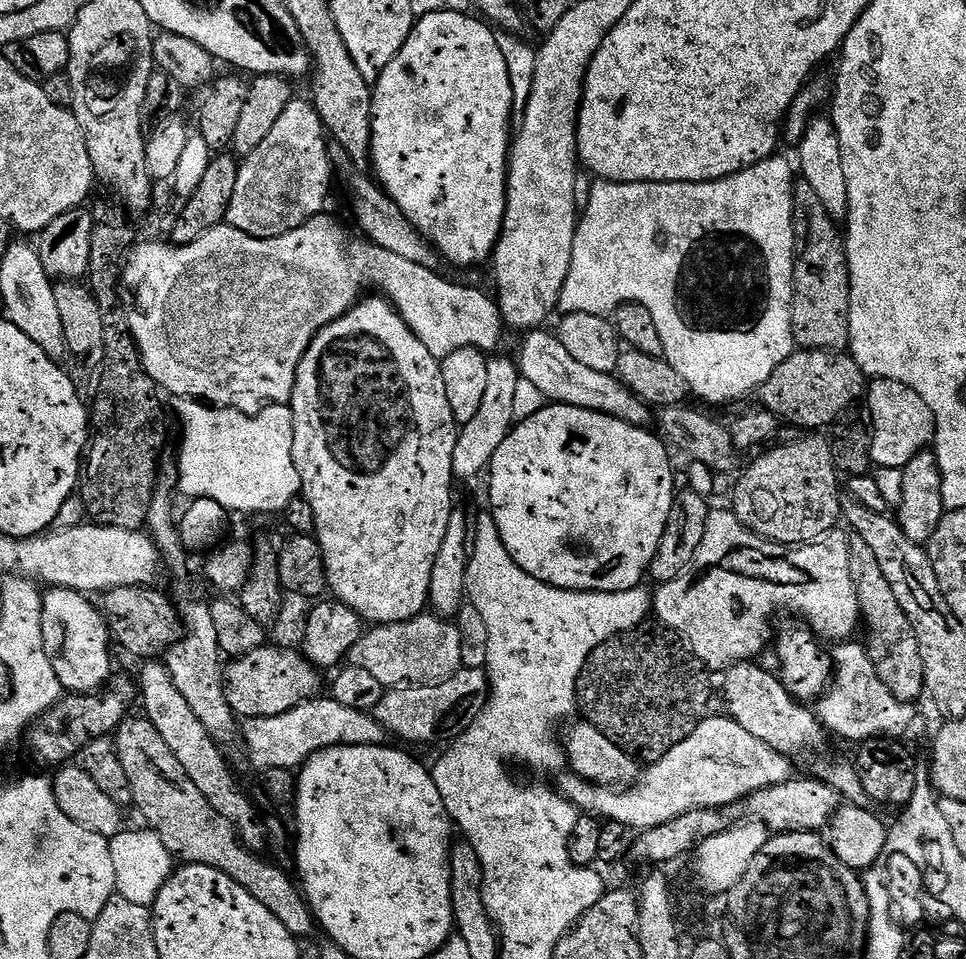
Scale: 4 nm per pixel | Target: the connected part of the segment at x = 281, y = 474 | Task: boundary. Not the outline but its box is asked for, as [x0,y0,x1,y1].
[175,398,301,514]

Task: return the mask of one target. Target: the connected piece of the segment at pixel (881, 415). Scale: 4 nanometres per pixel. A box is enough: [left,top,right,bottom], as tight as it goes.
[866,379,936,468]

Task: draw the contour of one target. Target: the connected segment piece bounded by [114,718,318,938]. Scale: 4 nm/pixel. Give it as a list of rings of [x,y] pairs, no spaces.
[[[125,718],[121,722],[114,739],[118,759],[126,769],[126,778],[130,782],[132,804],[144,815],[143,823],[156,832],[166,850],[177,861],[210,866],[226,874],[226,878],[238,882],[246,894],[258,898],[258,902],[262,902],[262,906],[266,906],[266,910],[270,910],[270,914],[274,914],[274,918],[278,918],[278,922],[282,922],[292,936],[311,937],[311,932],[317,931],[318,925],[297,881],[293,877],[292,881],[278,865],[263,860],[263,855],[251,852],[240,840],[236,827],[222,818],[222,814],[218,814],[218,810],[214,810],[206,798],[202,798],[198,786],[190,782],[186,770],[182,770],[170,746],[166,746],[162,734],[154,730],[148,719],[132,719]]]

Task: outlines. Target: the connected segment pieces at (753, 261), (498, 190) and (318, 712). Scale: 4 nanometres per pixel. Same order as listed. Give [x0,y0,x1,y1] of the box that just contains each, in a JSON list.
[[560,155,796,404],[372,10,514,268],[244,698,386,770]]

